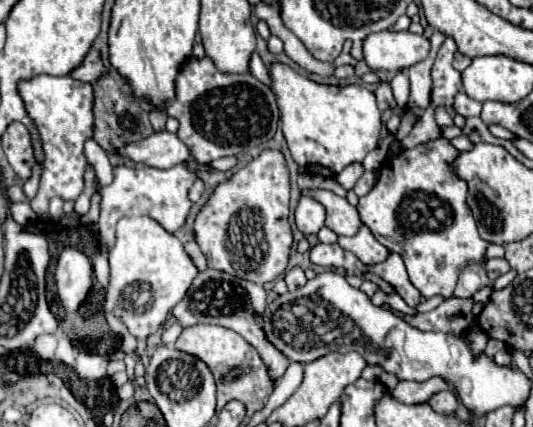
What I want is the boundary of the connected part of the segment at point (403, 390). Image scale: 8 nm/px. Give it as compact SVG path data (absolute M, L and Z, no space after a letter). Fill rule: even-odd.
M436 376L436 378L428 378L424 382L400 382L396 386L396 390L392 392L400 402L404 404L422 404L422 402L428 402L432 394L440 392L440 390L448 390L450 384Z

